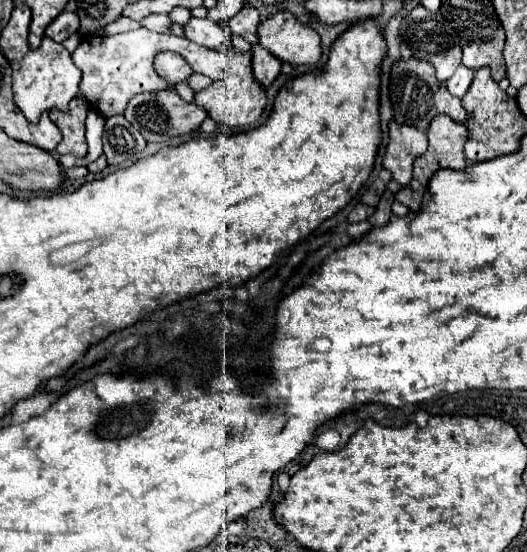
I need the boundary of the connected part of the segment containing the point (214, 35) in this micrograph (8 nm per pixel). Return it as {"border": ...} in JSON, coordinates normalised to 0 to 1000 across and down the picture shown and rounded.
{"border":[[[361,33],[361,40],[349,47],[349,62],[353,69],[361,69],[364,76],[387,83],[387,87],[406,87],[406,91],[433,91],[440,83],[436,76],[436,58],[429,58],[417,43],[387,33]]]}

